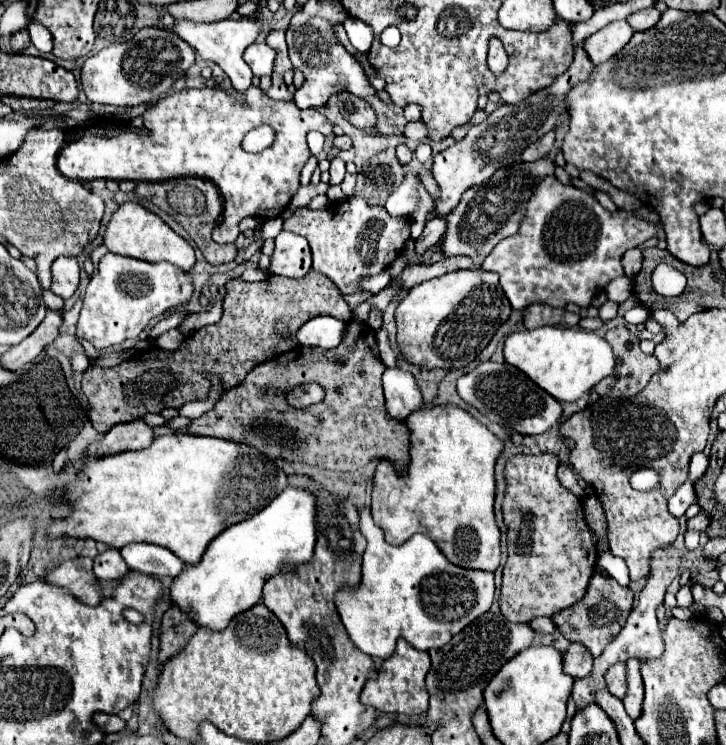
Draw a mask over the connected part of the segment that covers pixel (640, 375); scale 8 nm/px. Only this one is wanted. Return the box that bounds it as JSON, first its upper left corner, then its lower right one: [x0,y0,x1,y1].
[596,326,658,398]

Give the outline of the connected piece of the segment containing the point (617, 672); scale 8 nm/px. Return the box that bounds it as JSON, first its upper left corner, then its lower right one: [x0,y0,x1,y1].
[606,664,628,698]

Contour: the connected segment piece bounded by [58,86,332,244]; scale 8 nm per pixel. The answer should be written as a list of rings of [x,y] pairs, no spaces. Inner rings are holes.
[[[258,86],[248,92],[222,92],[222,90],[180,90],[172,96],[156,102],[144,112],[144,132],[120,132],[118,136],[104,138],[96,134],[86,134],[80,140],[68,144],[58,156],[58,170],[72,180],[132,180],[132,182],[166,182],[172,178],[206,178],[216,184],[224,200],[222,224],[214,228],[214,240],[218,244],[235,242],[240,234],[238,222],[246,216],[256,216],[262,220],[280,216],[300,186],[300,170],[310,158],[306,144],[306,134],[310,130],[320,130],[324,136],[332,134],[332,124],[314,108],[300,110],[292,100],[272,100]],[[268,124],[276,130],[276,142],[256,156],[242,156],[242,138],[256,126]]]

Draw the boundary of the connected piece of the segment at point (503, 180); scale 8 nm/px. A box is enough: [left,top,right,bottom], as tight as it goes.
[442,156,556,264]

